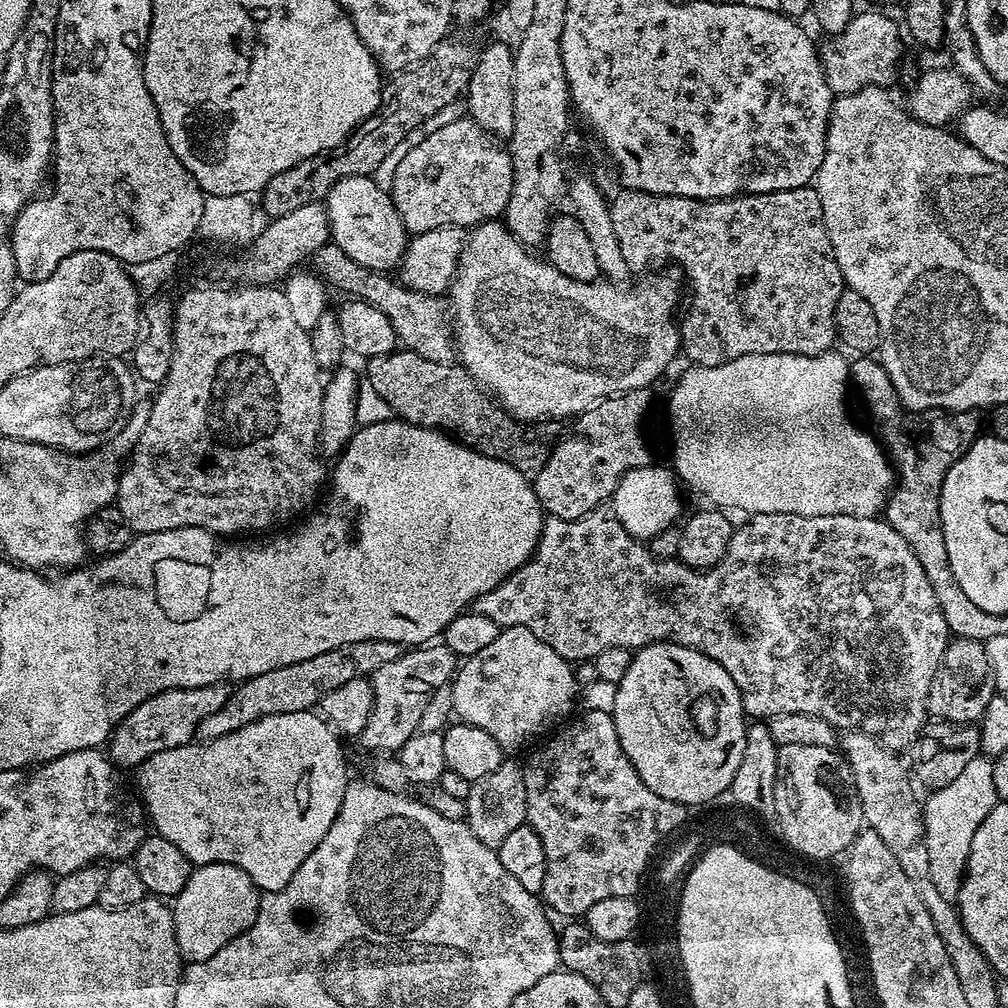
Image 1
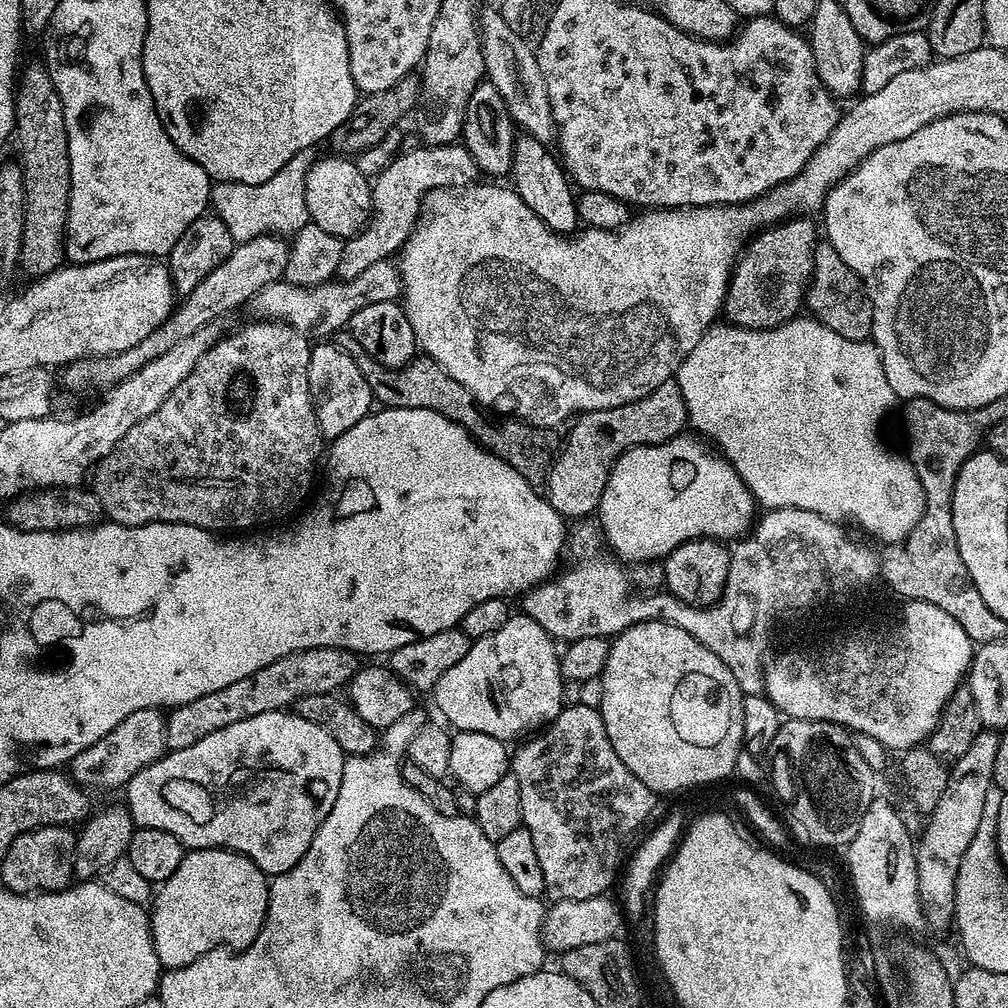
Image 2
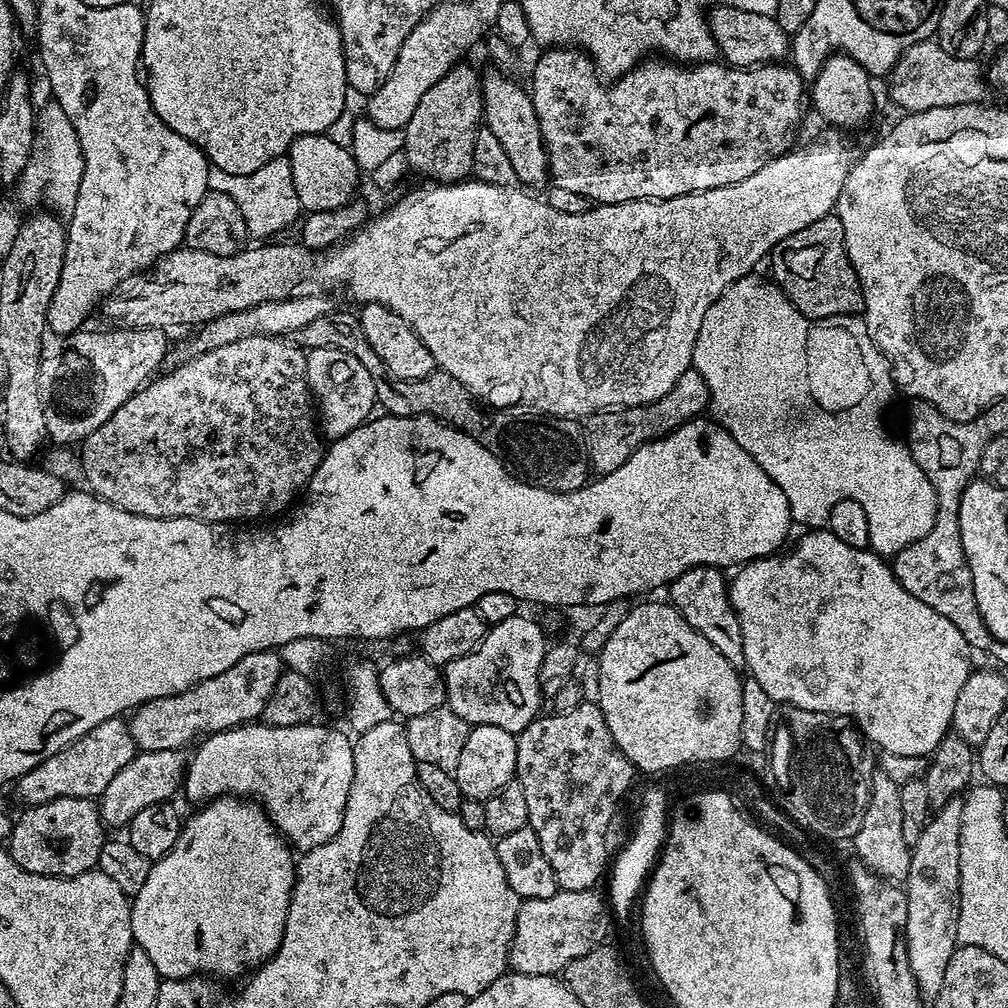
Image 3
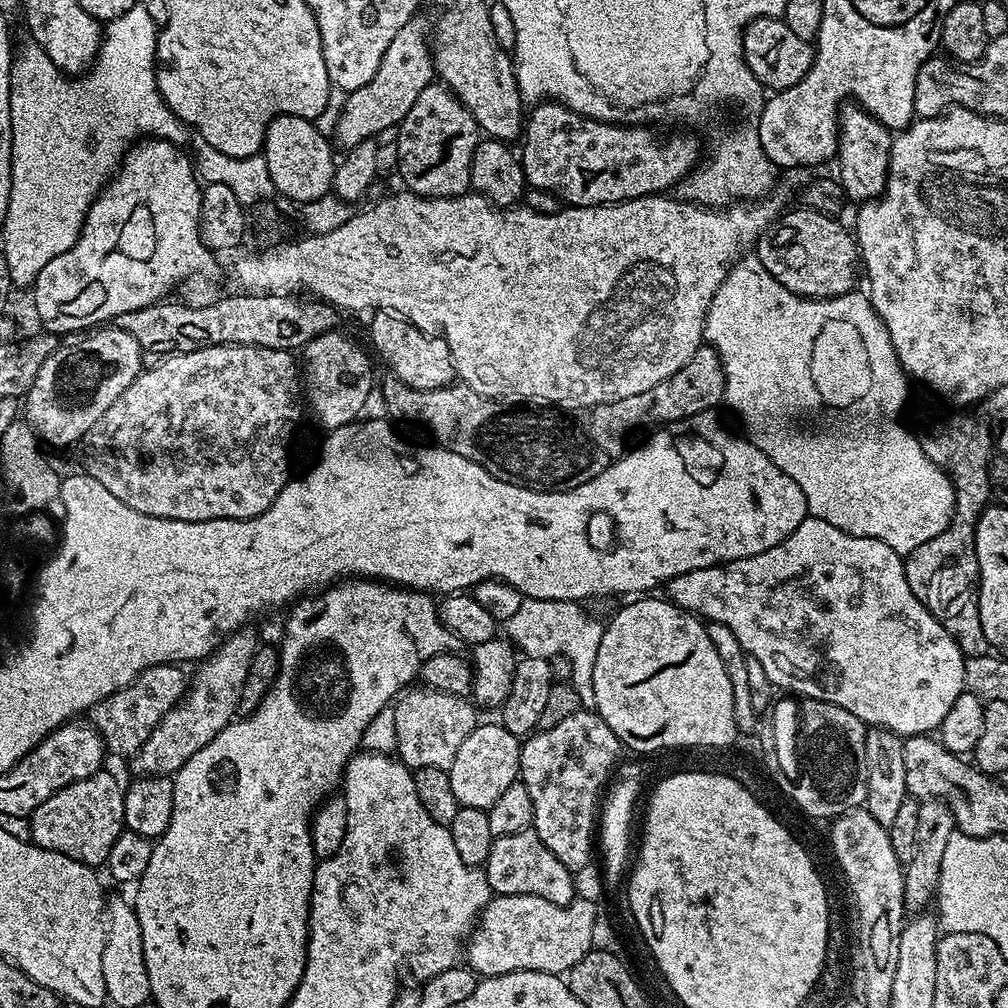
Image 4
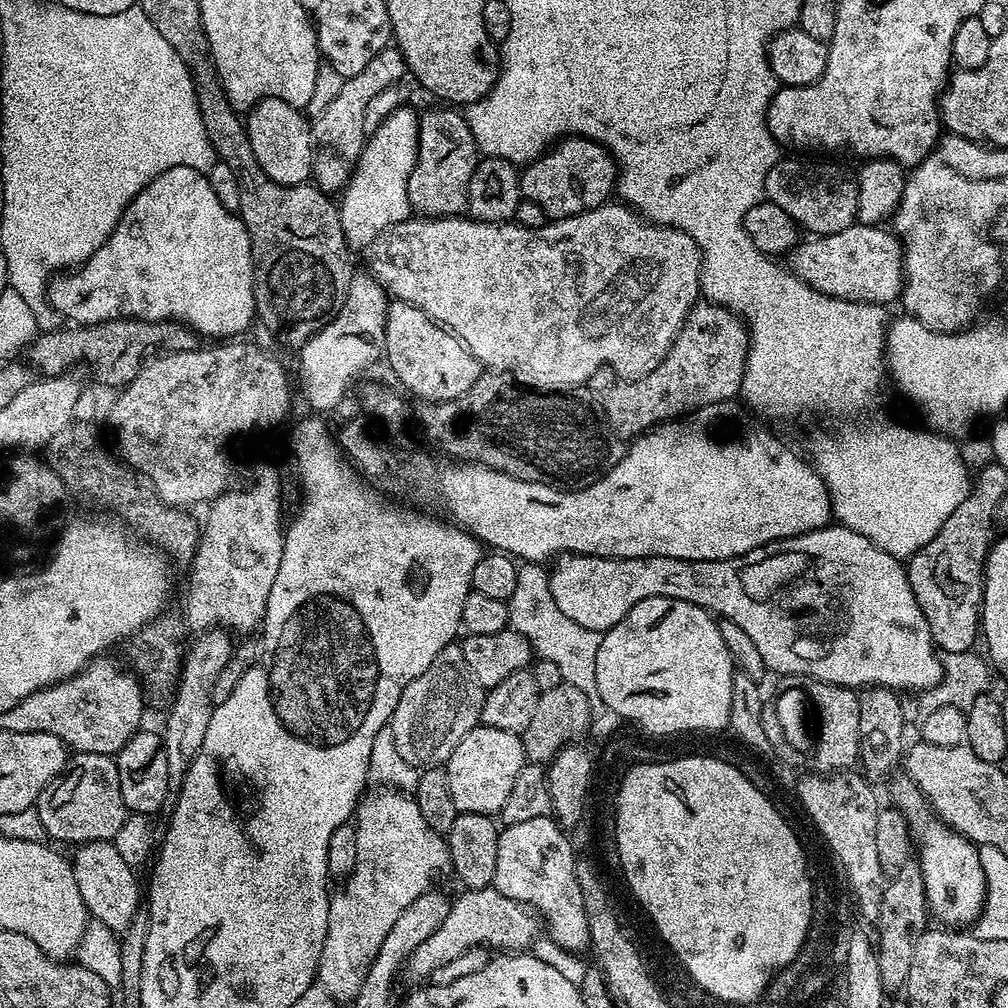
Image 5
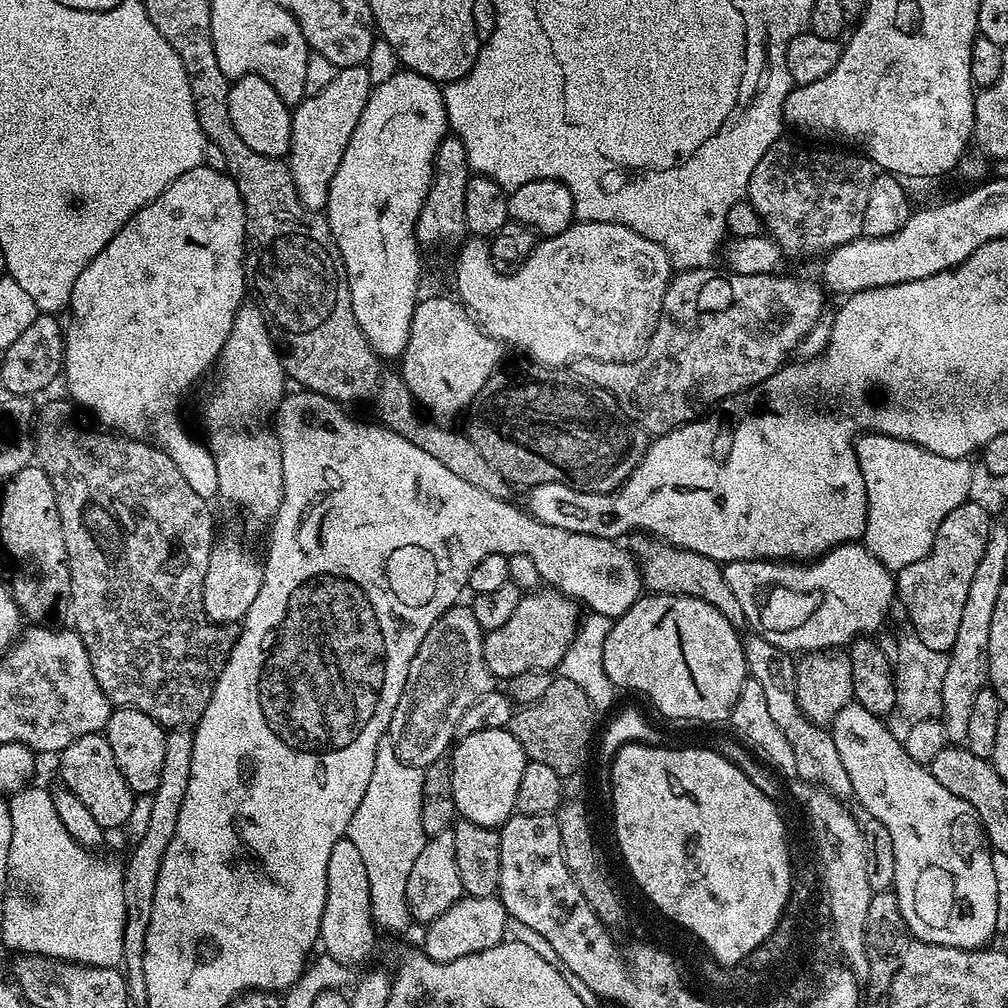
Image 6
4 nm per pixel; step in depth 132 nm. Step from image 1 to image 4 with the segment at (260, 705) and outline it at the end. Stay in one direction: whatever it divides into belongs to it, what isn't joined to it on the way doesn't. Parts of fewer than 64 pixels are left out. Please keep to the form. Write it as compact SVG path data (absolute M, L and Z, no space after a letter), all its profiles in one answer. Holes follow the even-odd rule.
M156 664L137 676L132 684L119 688L105 700L99 700L90 709L90 723L104 740L104 747L109 753L116 756L131 758L140 751L140 748L150 738L154 726L169 712L175 704L180 703L184 693L188 690L189 677L184 676L180 666L171 664Z

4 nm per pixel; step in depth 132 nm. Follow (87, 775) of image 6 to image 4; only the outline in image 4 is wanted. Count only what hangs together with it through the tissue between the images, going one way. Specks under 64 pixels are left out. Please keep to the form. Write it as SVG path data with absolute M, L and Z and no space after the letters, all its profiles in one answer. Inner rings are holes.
M107 770L60 788L30 813L31 843L93 866L107 861L115 840L123 831L124 788Z

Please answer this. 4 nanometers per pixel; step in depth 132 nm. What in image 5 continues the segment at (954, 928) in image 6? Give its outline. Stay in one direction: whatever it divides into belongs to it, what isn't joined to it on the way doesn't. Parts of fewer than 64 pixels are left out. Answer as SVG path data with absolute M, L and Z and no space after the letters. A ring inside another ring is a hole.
M900 774L900 777L892 784L891 803L899 812L904 813L906 822L912 831L913 841L918 845L918 863L920 873L924 879L924 901L928 904L928 911L933 917L936 916L941 925L944 926L972 926L984 909L984 895L988 893L986 886L986 874L982 870L980 861L980 848L973 844L962 834L958 834L945 824L935 812L932 811L927 800L918 790L918 786L907 774Z

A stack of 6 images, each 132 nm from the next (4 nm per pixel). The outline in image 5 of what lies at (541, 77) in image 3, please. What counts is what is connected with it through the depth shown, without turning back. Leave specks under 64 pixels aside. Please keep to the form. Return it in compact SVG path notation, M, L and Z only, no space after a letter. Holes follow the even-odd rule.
M574 136L552 145L519 173L521 197L540 206L545 217L565 220L609 203L618 184L618 169L611 152L594 140Z

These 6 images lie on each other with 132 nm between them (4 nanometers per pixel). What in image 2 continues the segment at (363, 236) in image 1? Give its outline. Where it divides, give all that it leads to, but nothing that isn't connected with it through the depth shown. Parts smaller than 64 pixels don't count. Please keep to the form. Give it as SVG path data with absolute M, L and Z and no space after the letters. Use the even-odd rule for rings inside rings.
M328 154L316 161L305 178L306 210L310 221L328 235L354 236L364 229L372 214L372 186L356 163L355 159L340 154Z

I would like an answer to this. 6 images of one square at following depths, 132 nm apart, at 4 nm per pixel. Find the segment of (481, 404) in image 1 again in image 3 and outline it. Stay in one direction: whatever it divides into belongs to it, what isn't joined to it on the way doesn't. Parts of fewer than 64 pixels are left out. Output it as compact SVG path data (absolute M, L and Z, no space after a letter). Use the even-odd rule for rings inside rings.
M333 310L322 318L314 318L310 326L302 326L302 330L295 333L294 340L305 350L333 348L358 358L358 362L366 366L370 378L374 378L377 405L387 415L432 416L436 420L443 420L445 424L451 424L459 432L474 438L474 442L482 442L482 446L486 446L486 450L490 450L494 458L502 461L509 472L520 477L524 483L531 484L533 488L551 492L573 492L589 483L590 465L586 436L579 419L548 416L516 408L489 410L478 403L468 388L458 382L458 378L443 370L437 370L426 378L417 380L389 376L382 358L378 358L378 354L370 350L366 334L362 334L359 315L355 311Z

